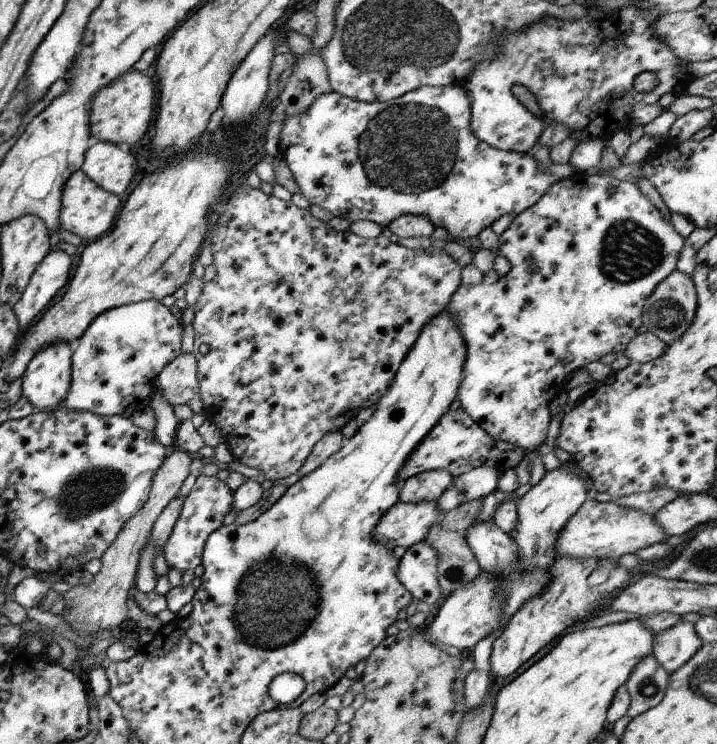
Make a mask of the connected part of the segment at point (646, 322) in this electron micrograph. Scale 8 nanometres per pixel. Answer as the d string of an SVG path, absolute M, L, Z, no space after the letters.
M676 269L672 274L668 274L654 292L644 302L642 309L642 326L648 332L656 334L667 345L672 340L678 340L679 336L684 334L692 324L697 310L697 296L693 280L688 274Z

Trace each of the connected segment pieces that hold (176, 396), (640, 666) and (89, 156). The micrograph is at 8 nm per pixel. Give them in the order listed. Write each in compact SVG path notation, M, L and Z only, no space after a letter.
M180 353L170 364L166 364L156 380L155 392L170 406L186 405L198 396L198 362L192 353Z
M652 654L638 662L625 682L631 698L627 715L634 718L654 708L664 698L669 678L670 674L660 667Z
M93 140L92 145L84 154L84 162L81 169L90 180L104 188L106 192L122 196L130 182L132 182L136 167L136 158L130 151L124 152L117 144L111 142Z

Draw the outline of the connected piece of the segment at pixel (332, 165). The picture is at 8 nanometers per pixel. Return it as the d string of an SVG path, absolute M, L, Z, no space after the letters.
M430 85L420 86L416 90L411 90L398 98L388 100L388 102L364 102L354 100L353 98L339 95L334 91L318 96L314 100L314 104L302 112L300 116L287 116L282 126L282 134L280 134L280 156L286 160L290 172L293 174L294 180L298 185L299 192L302 193L306 200L316 206L321 206L334 217L345 218L350 223L358 222L358 220L372 221L380 226L387 227L394 219L402 215L426 216L430 222L433 222L436 227L444 228L451 240L460 240L464 238L474 238L482 232L483 228L488 228L491 224L500 217L506 215L517 216L523 210L530 208L548 192L548 188L556 181L568 178L575 175L577 171L568 163L558 165L551 162L546 168L540 168L540 165L530 153L508 152L498 150L489 146L482 140L457 140L456 134L468 132L466 127L470 127L471 108L468 93L464 87L460 85L433 87Z

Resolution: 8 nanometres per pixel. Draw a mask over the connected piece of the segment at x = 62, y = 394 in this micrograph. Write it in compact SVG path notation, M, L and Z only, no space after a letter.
M56 342L56 344L44 346L30 360L23 376L22 395L26 396L35 412L54 412L62 408L64 398L68 396L68 390L70 390L72 378L71 358L72 349L69 342Z

